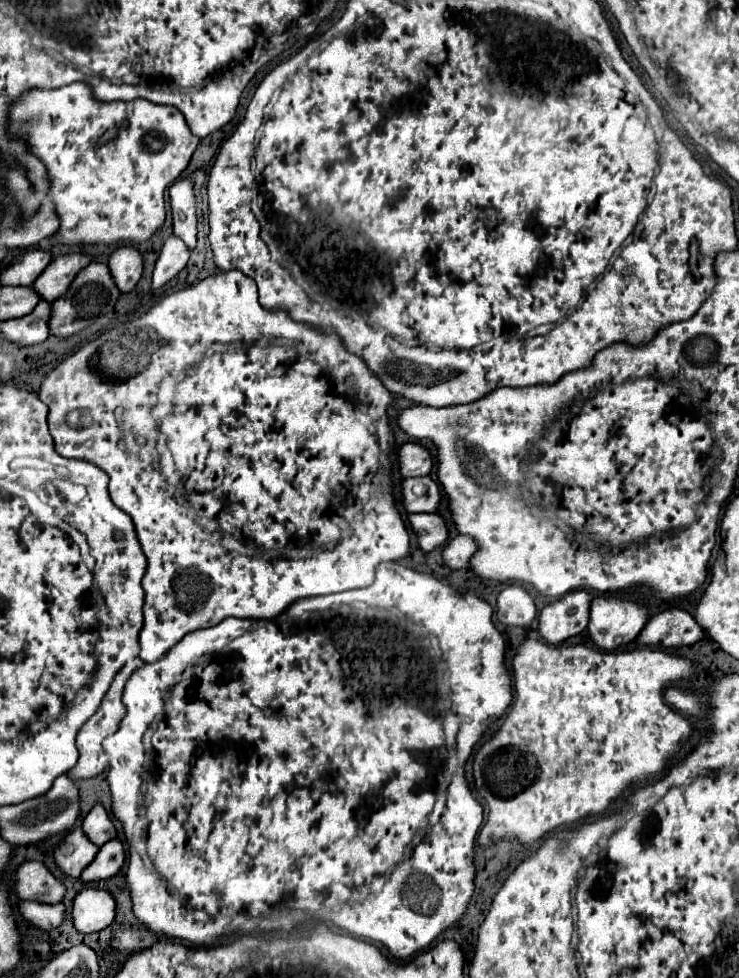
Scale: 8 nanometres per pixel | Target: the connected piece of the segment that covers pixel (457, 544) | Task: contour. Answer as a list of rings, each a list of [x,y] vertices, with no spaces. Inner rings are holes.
[[[460,534],[460,536],[456,536],[448,542],[442,556],[444,556],[444,562],[450,568],[458,570],[458,568],[468,568],[470,566],[470,560],[476,554],[476,550],[478,550],[476,540],[472,540],[472,536]]]

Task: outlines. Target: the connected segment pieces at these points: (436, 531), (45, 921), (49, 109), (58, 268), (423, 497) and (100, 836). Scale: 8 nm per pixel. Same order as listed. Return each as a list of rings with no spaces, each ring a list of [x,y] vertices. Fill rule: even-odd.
[[[410,514],[410,524],[418,534],[418,546],[430,552],[448,540],[448,524],[440,514]]]
[[[34,900],[20,902],[22,916],[30,924],[34,924],[42,930],[58,928],[64,920],[64,910],[66,910],[66,906],[62,902],[60,904],[42,904],[42,902],[34,902]]]
[[[74,82],[56,90],[26,92],[10,112],[10,132],[22,134],[32,152],[50,172],[50,192],[60,216],[58,244],[122,244],[148,240],[166,218],[166,188],[188,166],[200,138],[194,136],[184,116],[174,106],[160,106],[148,100],[134,102],[98,102],[92,98],[88,84]]]
[[[80,252],[54,258],[50,266],[34,282],[36,292],[42,296],[42,300],[58,300],[60,296],[64,296],[64,292],[68,292],[76,274],[82,268],[86,268],[90,262],[92,262],[92,256],[80,254]]]
[[[430,476],[406,478],[402,484],[402,496],[408,512],[436,512],[442,500],[440,486]]]
[[[96,804],[90,810],[90,814],[82,822],[82,828],[90,836],[90,840],[96,842],[98,846],[102,846],[108,840],[116,838],[116,828],[114,828],[112,816],[106,812],[106,808],[102,804]]]

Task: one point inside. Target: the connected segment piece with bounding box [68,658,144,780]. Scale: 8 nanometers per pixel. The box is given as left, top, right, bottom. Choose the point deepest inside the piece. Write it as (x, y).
(93, 759)

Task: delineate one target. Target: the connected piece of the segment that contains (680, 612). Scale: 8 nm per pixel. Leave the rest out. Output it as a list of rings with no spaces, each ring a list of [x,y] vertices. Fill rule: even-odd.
[[[668,608],[654,614],[638,636],[640,644],[678,648],[692,646],[704,638],[702,626],[684,608]]]

